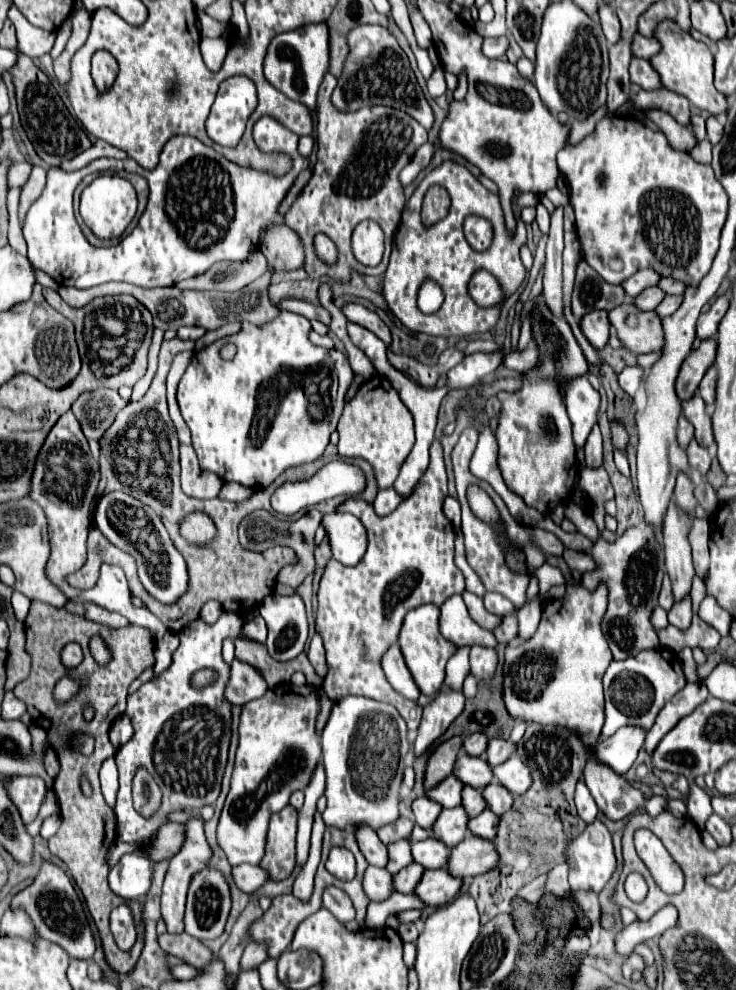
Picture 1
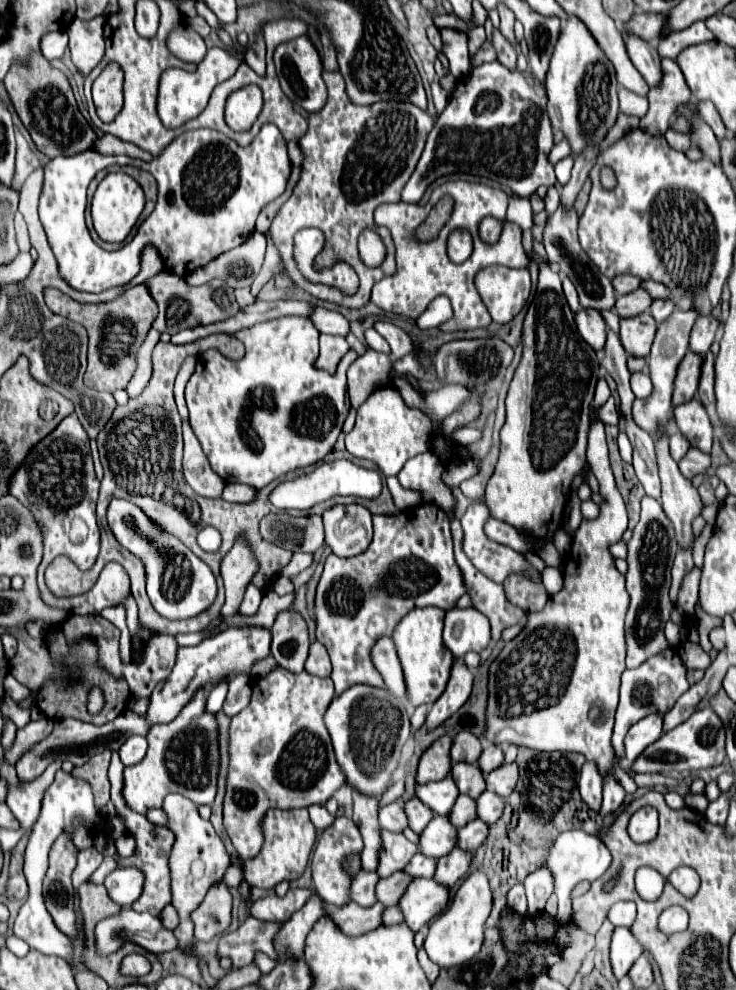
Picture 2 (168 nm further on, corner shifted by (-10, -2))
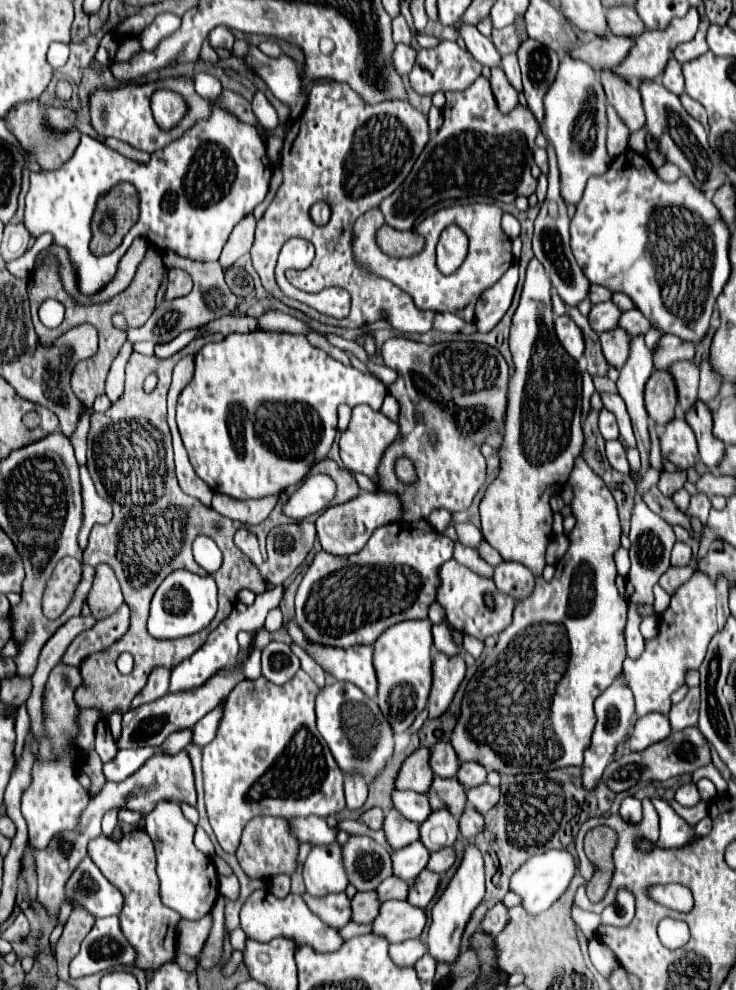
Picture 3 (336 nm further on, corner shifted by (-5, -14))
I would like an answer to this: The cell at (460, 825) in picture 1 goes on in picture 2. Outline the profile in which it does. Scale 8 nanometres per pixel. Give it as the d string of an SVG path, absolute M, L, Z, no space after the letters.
M436 815L424 833L420 833L418 841L418 851L426 857L442 857L454 849L454 839L456 839L456 829L450 827L450 821L442 815Z

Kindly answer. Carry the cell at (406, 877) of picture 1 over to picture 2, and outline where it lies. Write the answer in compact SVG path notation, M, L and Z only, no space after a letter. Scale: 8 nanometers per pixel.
M394 873L386 879L380 879L376 883L376 899L384 905L384 907L390 907L390 905L396 905L398 899L402 897L402 891L406 891L406 883L410 883L412 879L406 879L406 875L400 873Z

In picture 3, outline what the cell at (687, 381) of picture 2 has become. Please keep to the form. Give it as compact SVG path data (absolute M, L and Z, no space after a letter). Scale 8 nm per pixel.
M655 371L649 377L645 387L645 407L649 419L653 419L659 427L675 417L677 385L673 383L673 375L669 375L669 371Z

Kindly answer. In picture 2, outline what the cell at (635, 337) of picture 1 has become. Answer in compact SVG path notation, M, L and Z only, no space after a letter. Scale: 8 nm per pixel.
M642 313L630 319L620 319L620 341L628 355L648 357L650 343L654 341L656 321L650 313Z

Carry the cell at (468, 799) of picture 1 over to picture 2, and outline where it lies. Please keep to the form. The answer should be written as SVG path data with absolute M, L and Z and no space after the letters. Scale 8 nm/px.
M458 795L450 815L448 815L450 823L454 827L464 827L468 821L474 821L476 819L476 811L474 811L474 799L466 799L466 795Z

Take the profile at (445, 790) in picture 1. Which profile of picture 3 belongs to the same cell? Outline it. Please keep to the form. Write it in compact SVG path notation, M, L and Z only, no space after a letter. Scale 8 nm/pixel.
M393 791L393 805L407 819L419 825L433 813L433 809L429 807L429 797L415 791Z

